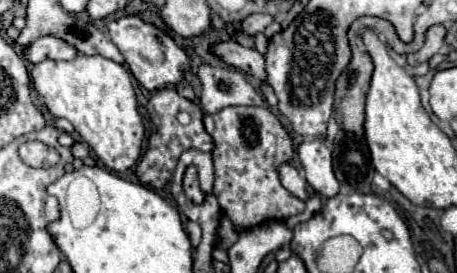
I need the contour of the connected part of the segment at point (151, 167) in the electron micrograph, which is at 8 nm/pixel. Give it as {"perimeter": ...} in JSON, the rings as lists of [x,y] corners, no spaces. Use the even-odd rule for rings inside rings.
{"perimeter":[[[176,89],[156,91],[152,99],[148,101],[148,113],[152,113],[152,123],[156,129],[148,137],[148,149],[136,165],[136,175],[144,185],[162,189],[174,175],[178,157],[184,153],[184,143],[186,143],[186,149],[198,149],[198,151],[212,151],[214,143],[202,125],[202,115],[204,115],[202,109],[196,103],[180,97]]]}

